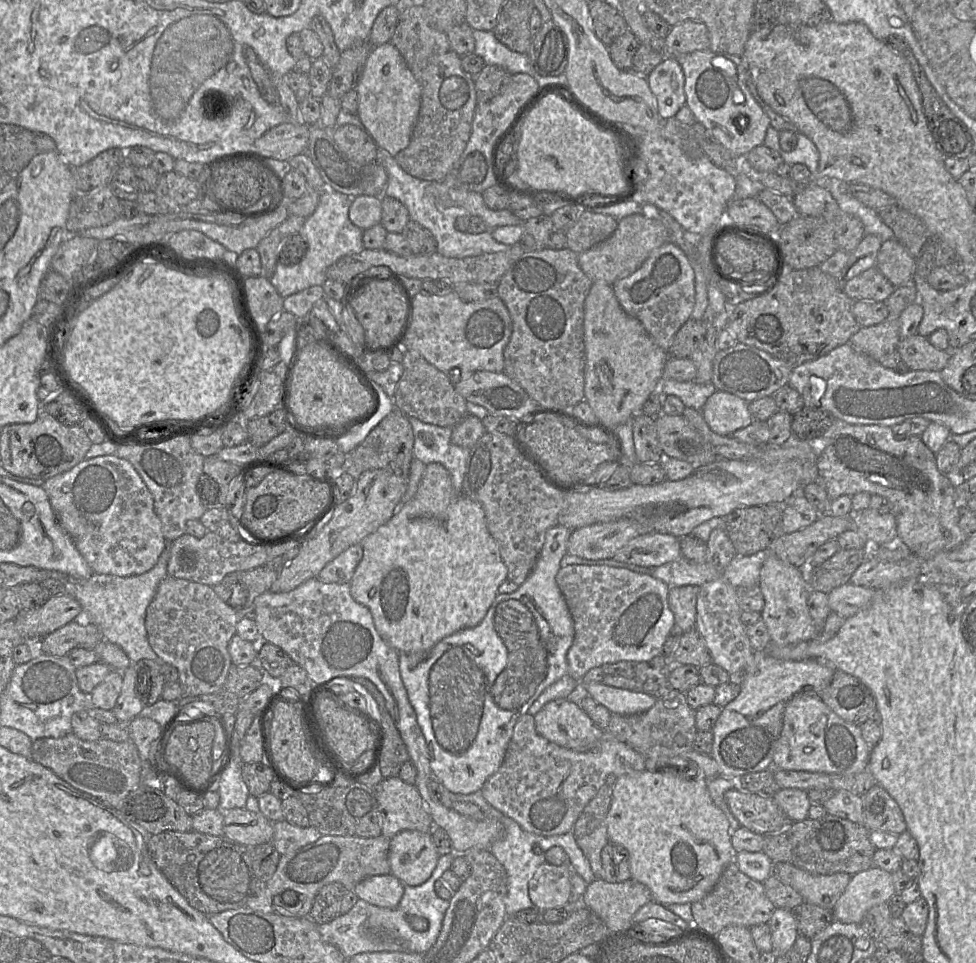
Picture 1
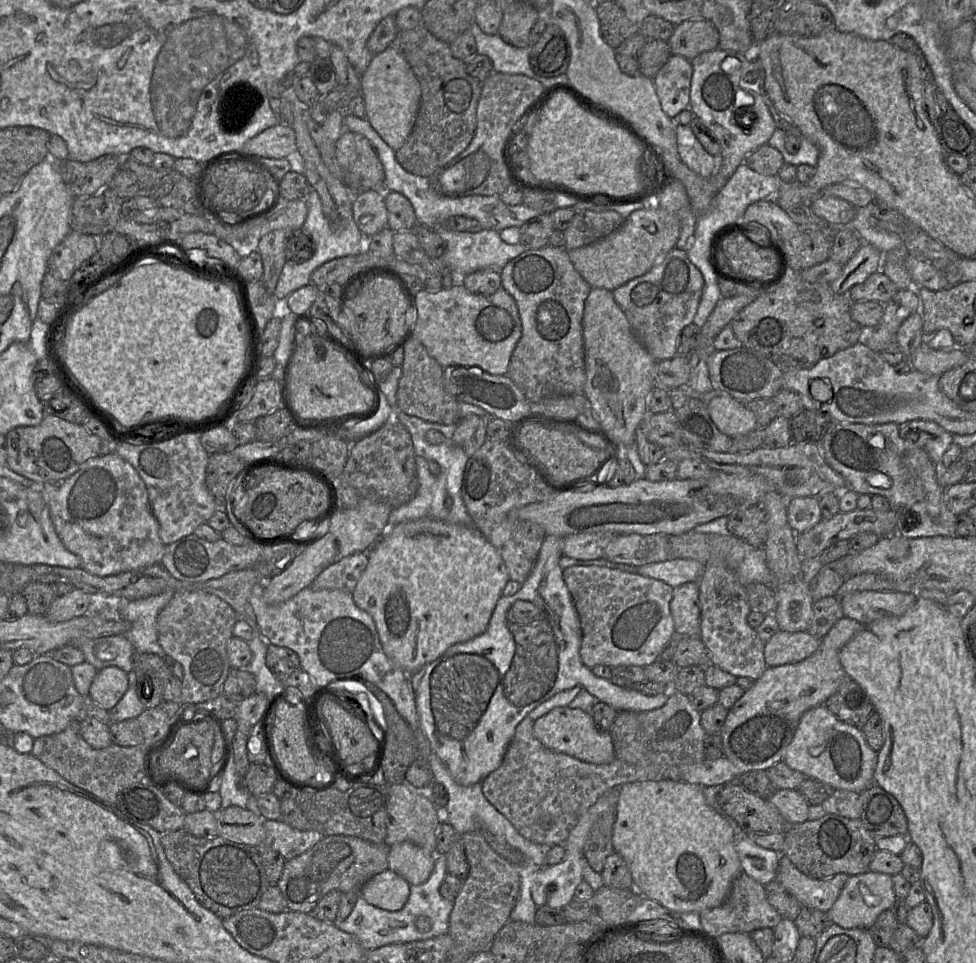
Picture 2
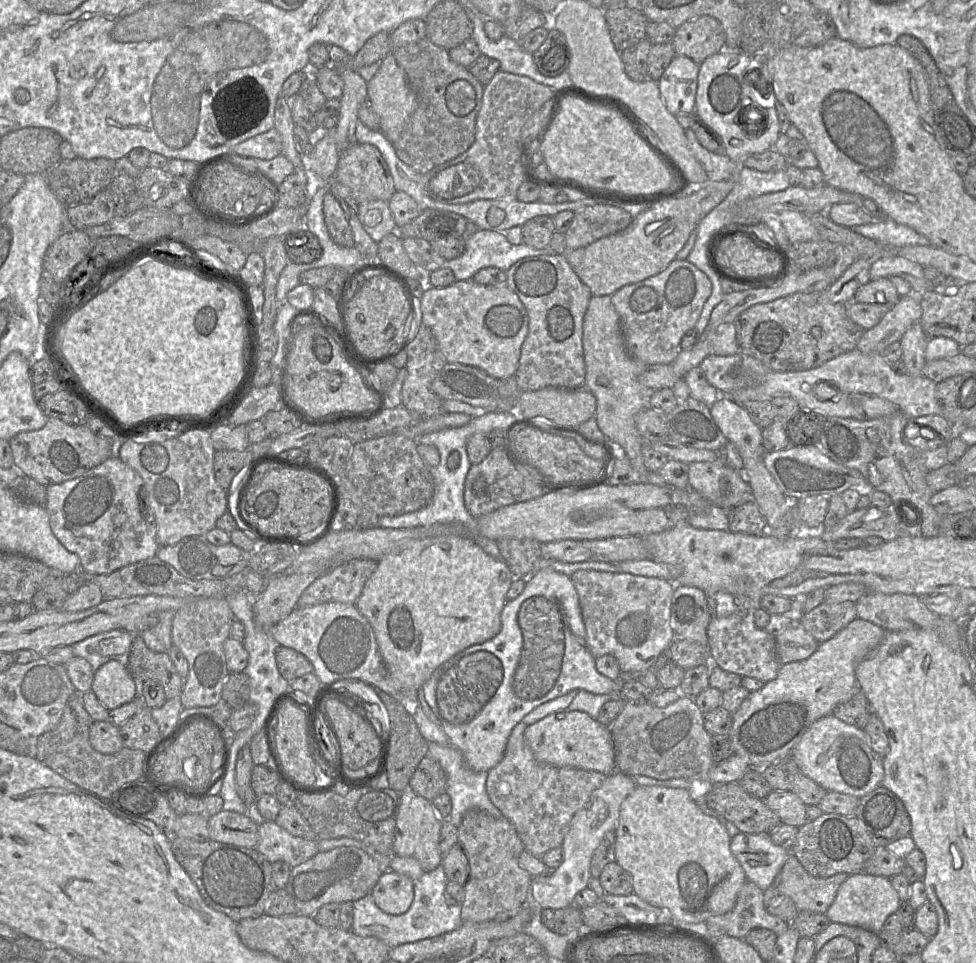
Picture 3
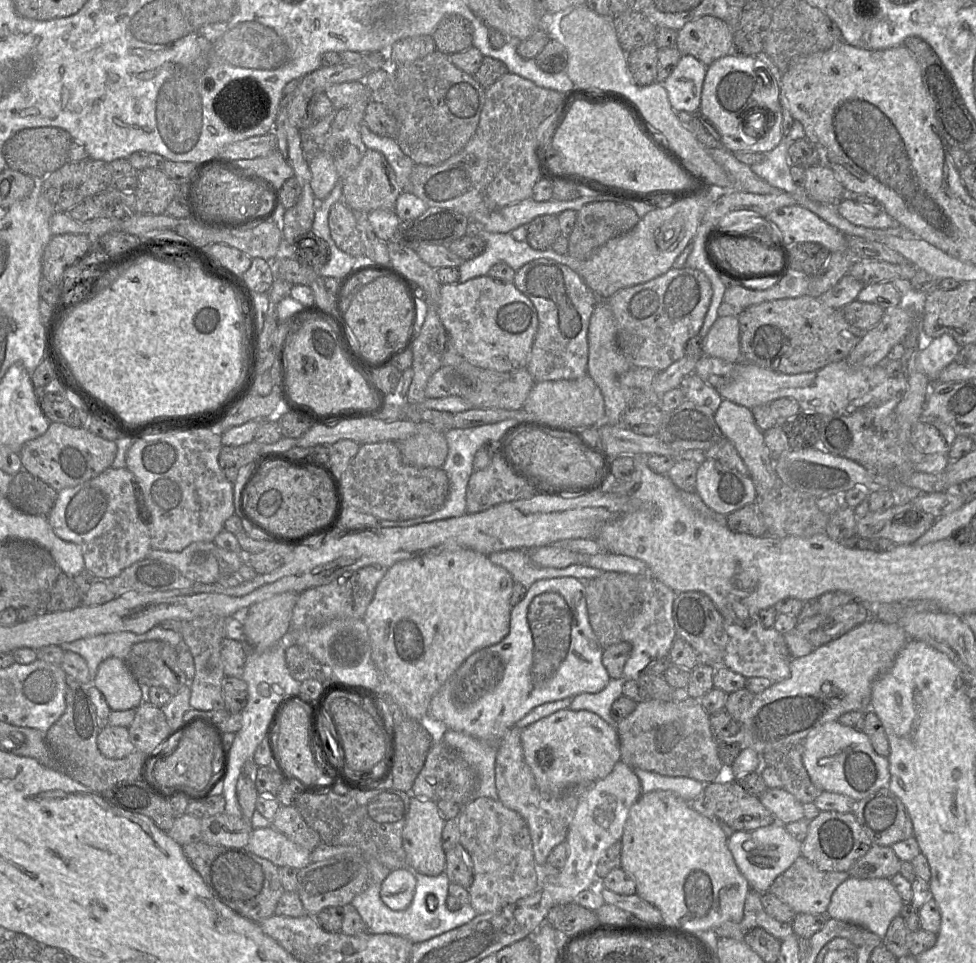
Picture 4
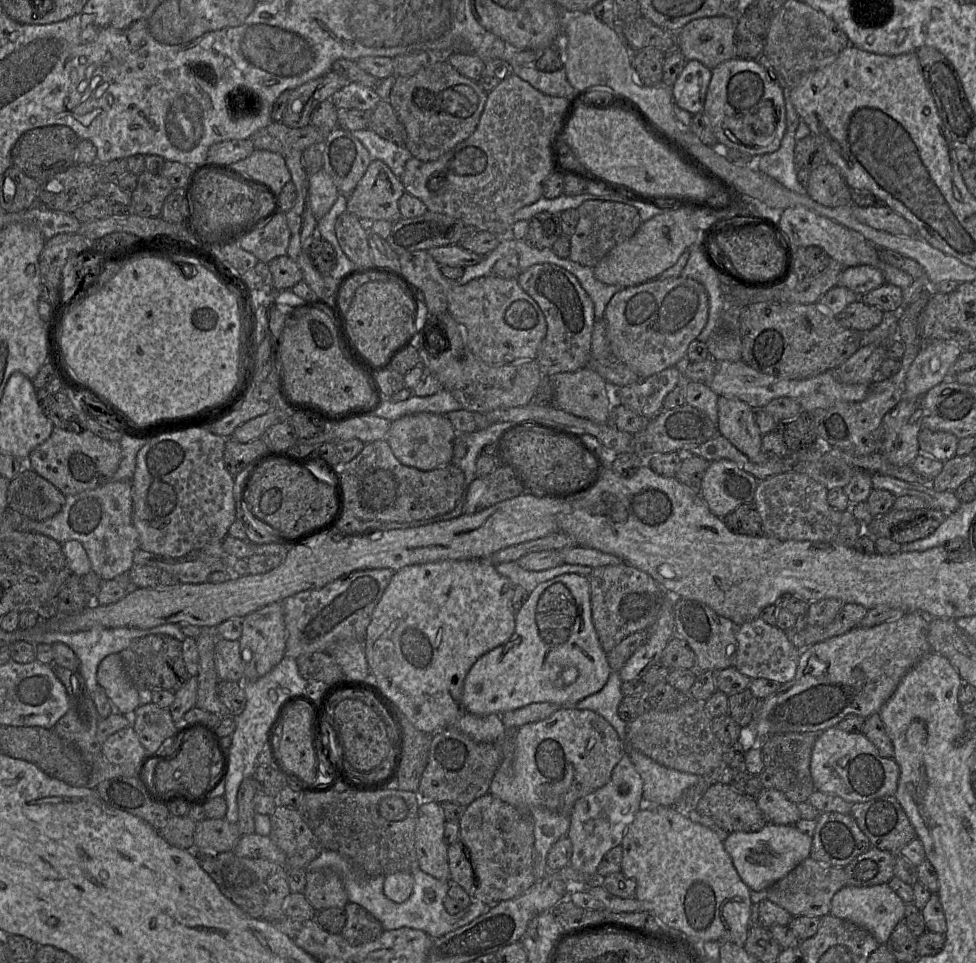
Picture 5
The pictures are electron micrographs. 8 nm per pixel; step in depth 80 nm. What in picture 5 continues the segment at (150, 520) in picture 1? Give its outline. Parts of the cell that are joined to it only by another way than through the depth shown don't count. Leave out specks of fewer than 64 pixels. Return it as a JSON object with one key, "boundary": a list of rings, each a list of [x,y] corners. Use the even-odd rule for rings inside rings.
{"boundary":[[[108,481],[91,490],[66,496],[62,509],[44,521],[22,518],[21,530],[51,537],[60,544],[78,541],[85,549],[91,569],[102,580],[114,580],[127,574],[134,565],[133,556],[140,548],[139,535],[132,521],[131,481]]]}

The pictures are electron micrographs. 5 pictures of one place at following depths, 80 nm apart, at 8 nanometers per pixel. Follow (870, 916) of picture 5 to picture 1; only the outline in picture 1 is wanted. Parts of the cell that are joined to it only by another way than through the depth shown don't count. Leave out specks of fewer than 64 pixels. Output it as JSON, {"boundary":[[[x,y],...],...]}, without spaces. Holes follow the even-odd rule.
{"boundary":[[[873,865],[851,876],[832,909],[834,920],[859,924],[871,907],[886,903],[895,893],[892,875]]]}

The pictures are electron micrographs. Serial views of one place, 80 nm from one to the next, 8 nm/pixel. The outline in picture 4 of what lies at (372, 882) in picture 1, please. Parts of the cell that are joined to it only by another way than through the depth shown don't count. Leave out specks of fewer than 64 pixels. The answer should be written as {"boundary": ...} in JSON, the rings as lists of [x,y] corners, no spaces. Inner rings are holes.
{"boundary":[[[410,868],[393,870],[381,885],[380,897],[389,909],[403,911],[411,904],[415,888],[415,873]]]}

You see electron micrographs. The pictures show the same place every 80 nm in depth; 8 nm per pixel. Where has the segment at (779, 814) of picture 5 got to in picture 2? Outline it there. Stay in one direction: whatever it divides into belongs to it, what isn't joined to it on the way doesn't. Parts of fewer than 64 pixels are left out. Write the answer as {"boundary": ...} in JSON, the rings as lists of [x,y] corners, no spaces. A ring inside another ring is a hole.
{"boundary":[[[798,789],[777,790],[768,800],[779,810],[789,825],[808,820],[810,804]]]}

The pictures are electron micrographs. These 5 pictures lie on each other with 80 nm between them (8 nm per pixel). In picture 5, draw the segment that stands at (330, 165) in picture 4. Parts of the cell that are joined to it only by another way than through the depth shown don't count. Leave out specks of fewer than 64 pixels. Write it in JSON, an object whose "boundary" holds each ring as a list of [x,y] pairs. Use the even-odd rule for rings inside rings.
{"boundary":[[[324,169],[310,176],[310,204],[317,223],[331,210],[338,195],[332,177]]]}

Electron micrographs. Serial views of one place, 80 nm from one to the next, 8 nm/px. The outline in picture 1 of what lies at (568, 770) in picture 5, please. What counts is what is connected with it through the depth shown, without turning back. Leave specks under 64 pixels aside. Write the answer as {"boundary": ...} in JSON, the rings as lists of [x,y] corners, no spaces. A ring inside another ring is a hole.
{"boundary":[[[567,698],[547,702],[535,715],[535,728],[539,735],[561,747],[585,752],[597,747],[604,730],[596,726],[587,713]]]}

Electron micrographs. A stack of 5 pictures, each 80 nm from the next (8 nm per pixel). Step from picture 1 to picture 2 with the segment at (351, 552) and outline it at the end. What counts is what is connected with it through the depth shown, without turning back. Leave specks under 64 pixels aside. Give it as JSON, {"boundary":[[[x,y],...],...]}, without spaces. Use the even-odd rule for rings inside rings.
{"boundary":[[[363,551],[346,556],[323,570],[310,587],[314,590],[339,589],[353,593],[368,561],[367,552]]]}

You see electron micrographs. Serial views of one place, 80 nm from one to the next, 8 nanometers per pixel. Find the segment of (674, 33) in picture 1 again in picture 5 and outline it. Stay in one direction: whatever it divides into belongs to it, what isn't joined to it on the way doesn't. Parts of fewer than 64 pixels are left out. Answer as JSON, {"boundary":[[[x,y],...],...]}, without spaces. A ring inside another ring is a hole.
{"boundary":[[[724,15],[692,20],[678,31],[679,50],[687,60],[697,60],[712,70],[719,64],[735,58],[735,28],[735,18]]]}

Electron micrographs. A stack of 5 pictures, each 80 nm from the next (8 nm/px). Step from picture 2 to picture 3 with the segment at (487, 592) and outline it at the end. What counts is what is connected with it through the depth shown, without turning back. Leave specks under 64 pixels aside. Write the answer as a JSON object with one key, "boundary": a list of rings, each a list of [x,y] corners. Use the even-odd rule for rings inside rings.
{"boundary":[[[448,535],[415,540],[397,553],[385,555],[378,560],[378,566],[366,582],[362,594],[356,602],[358,611],[370,622],[382,655],[383,661],[396,683],[403,691],[416,692],[444,662],[475,644],[495,637],[501,630],[501,613],[507,602],[507,592],[513,579],[509,566],[487,554],[472,538]]]}

